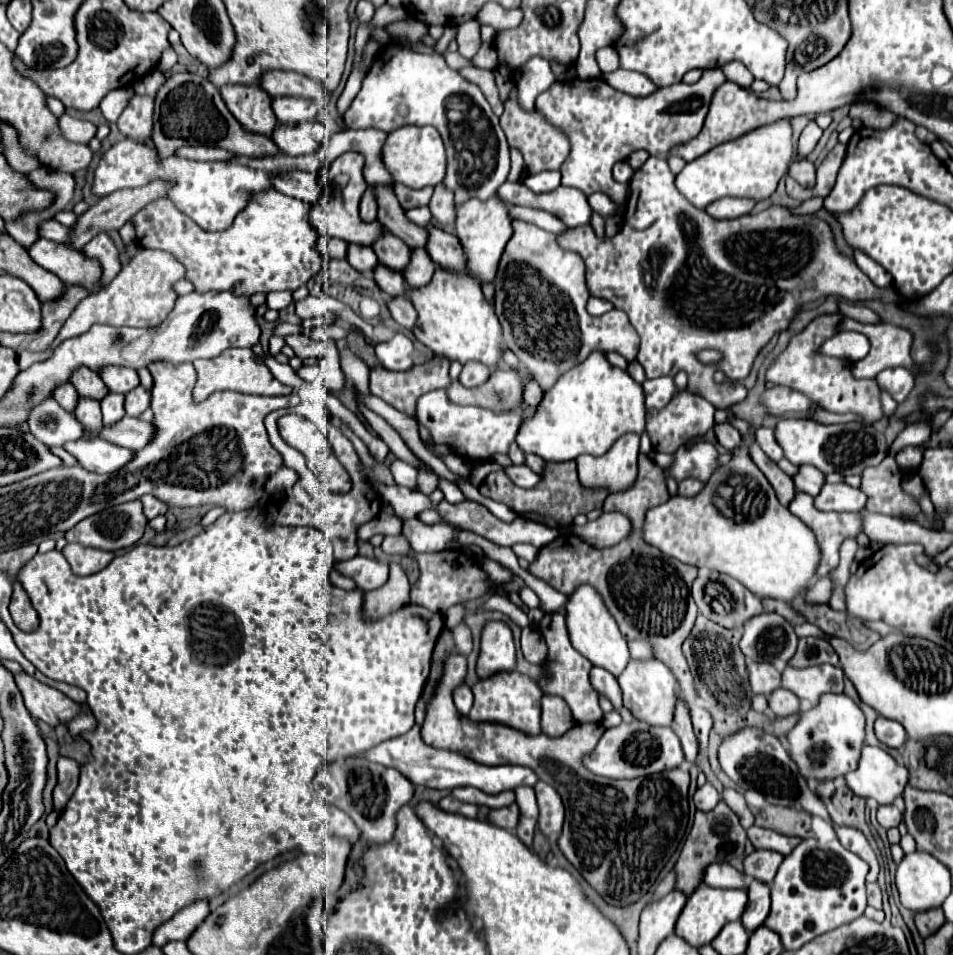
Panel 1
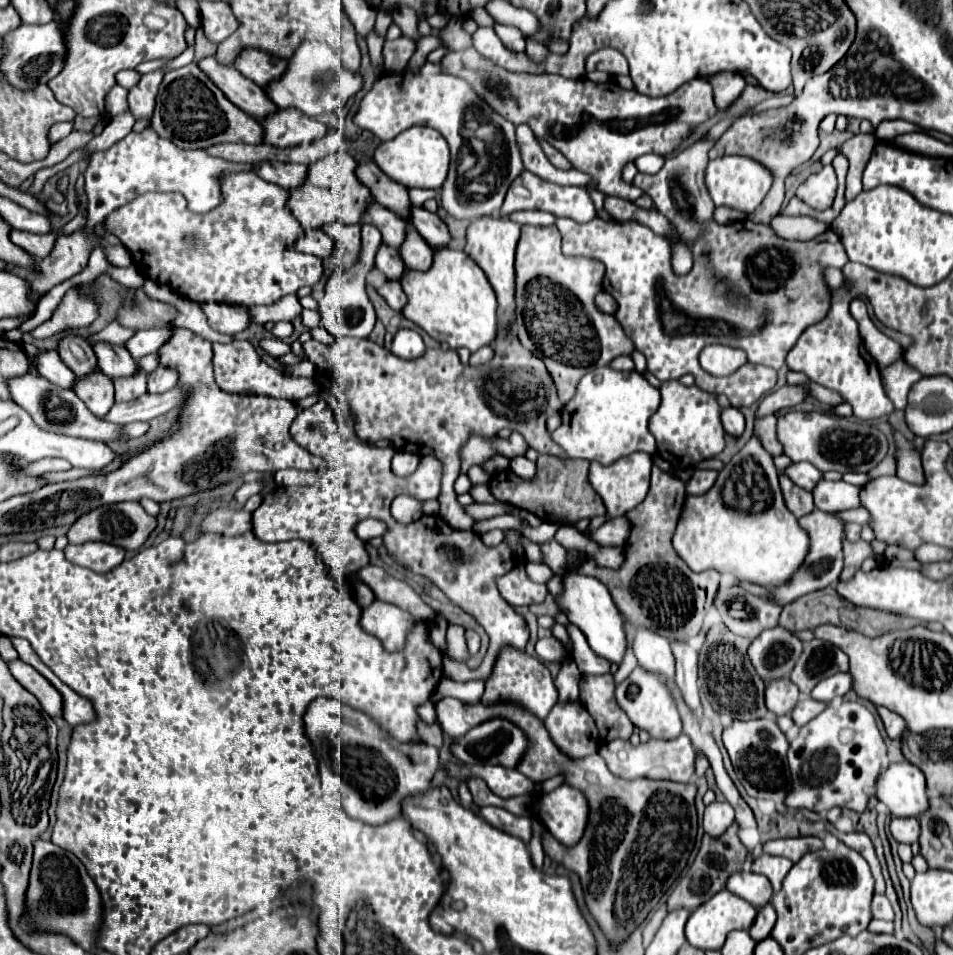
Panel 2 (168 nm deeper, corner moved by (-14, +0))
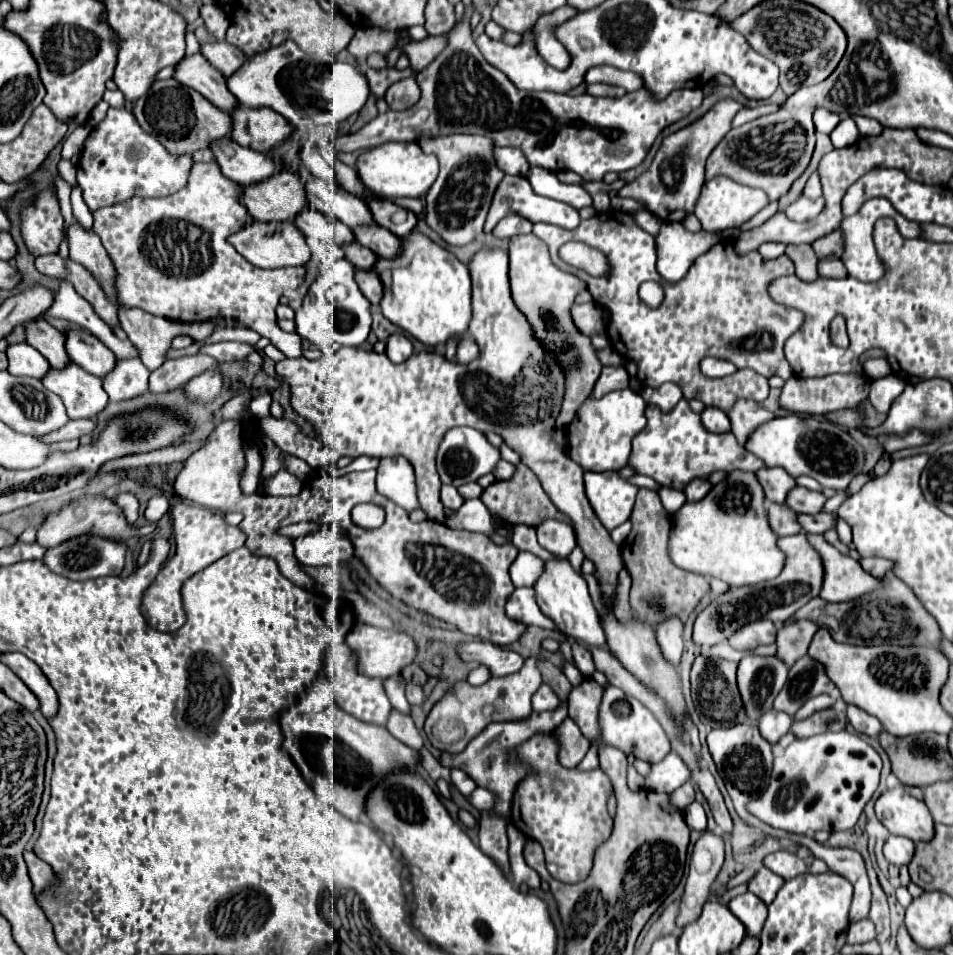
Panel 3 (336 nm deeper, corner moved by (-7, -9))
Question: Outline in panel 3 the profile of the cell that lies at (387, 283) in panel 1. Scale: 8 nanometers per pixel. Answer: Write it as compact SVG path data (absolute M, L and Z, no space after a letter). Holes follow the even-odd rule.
M356 241L350 245L350 249L352 249L352 259L348 259L348 261L352 261L358 269L372 271L372 269L376 267L378 255L374 255L374 251L368 251L366 247L362 247L362 245L356 243ZM360 251L362 251L362 255L360 255Z

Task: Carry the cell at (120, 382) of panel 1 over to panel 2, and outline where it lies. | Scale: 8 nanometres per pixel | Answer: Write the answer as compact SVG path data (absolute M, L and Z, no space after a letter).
M97 342L93 344L95 356L97 356L97 366L111 378L121 378L121 376L131 376L137 370L135 360L123 346L111 346L107 342Z

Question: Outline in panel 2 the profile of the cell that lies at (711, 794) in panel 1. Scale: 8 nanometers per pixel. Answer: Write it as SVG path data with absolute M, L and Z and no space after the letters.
M713 802L705 808L705 816L703 816L703 828L705 834L709 834L711 838L719 838L735 820L735 812L731 810L731 806L727 806L727 802Z

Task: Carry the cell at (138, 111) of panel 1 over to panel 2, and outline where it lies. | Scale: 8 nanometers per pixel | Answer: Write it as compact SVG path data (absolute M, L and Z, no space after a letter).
M163 70L145 74L137 82L137 86L129 90L129 108L137 120L139 118L151 118L153 108L155 108L155 94L157 94L157 88L163 80L163 74L165 74Z

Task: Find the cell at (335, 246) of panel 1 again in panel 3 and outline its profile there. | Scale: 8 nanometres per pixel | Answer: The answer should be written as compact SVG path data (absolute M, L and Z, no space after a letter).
M252 223L246 229L234 233L228 239L234 249L248 259L252 265L262 267L262 269L280 269L280 267L290 267L290 265L306 265L312 257L312 251L308 243L304 241L304 235L296 231L294 223Z

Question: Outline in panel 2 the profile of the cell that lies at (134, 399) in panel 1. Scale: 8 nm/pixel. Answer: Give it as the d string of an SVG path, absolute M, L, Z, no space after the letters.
M157 366L155 372L149 374L149 384L147 384L147 392L149 394L163 394L167 390L171 390L173 386L177 386L179 382L179 374L173 368L167 366Z

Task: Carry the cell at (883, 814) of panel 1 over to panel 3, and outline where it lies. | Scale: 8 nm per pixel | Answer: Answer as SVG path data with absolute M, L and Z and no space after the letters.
M890 835L884 843L884 857L892 865L908 865L914 857L914 841L900 835Z

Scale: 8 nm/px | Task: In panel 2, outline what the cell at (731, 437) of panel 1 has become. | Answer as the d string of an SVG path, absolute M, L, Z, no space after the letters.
M729 406L729 408L721 410L721 424L723 424L723 428L725 428L727 434L741 436L743 428L745 428L745 418L743 418L743 414L739 410L735 410L733 406Z

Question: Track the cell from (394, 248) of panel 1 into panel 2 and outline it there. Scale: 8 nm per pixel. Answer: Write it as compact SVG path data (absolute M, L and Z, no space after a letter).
M369 202L367 204L367 210L363 212L361 216L361 222L363 224L371 224L371 226L377 226L381 236L383 236L383 242L387 246L393 246L393 248L399 248L403 244L403 238L405 238L405 220L399 218L399 214L379 206L379 202Z

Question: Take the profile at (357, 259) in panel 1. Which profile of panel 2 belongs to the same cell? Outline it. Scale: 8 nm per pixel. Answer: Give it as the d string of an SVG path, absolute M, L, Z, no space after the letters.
M331 222L321 228L325 234L329 234L339 246L345 248L349 254L357 254L361 246L361 224L343 224L343 222Z

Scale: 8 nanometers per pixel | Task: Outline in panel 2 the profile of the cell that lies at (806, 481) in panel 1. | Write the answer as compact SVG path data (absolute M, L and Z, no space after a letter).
M797 462L797 464L787 466L783 470L783 476L787 476L793 484L797 484L799 488L805 488L805 490L813 490L815 482L819 482L823 478L823 474L807 462Z

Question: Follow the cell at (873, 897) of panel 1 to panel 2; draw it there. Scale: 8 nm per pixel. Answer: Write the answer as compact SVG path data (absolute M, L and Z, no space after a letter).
M883 894L873 896L871 914L873 914L873 918L877 918L877 920L893 920L893 908L891 908L889 900L887 900Z

